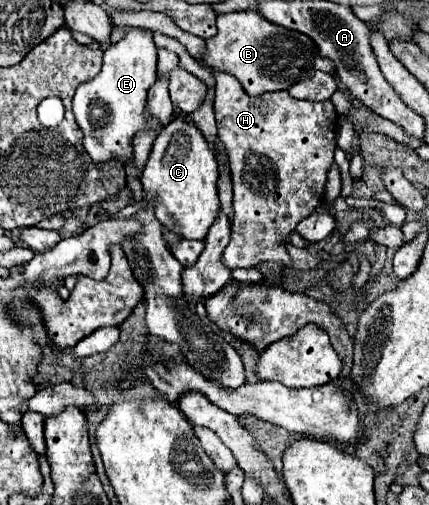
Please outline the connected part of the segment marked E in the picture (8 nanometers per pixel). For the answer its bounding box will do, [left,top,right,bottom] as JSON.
[73,26,157,202]

